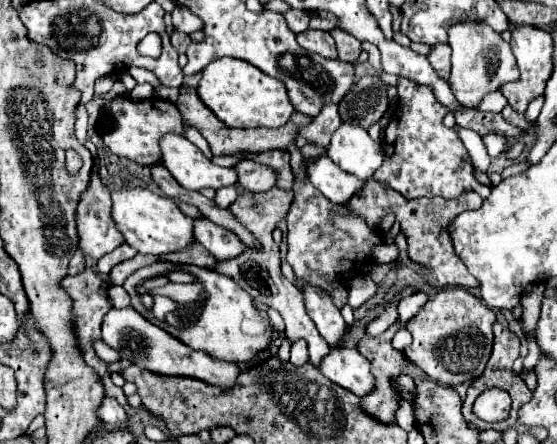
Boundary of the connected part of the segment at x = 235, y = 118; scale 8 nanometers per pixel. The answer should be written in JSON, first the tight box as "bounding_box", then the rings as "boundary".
{"bounding_box":[197,57,295,129],"boundary":[[[221,57],[211,61],[203,69],[203,77],[197,85],[199,99],[221,119],[227,127],[233,129],[251,129],[251,127],[281,127],[289,121],[291,113],[295,111],[289,103],[287,89],[281,81],[265,75],[257,67],[241,59]]]}

